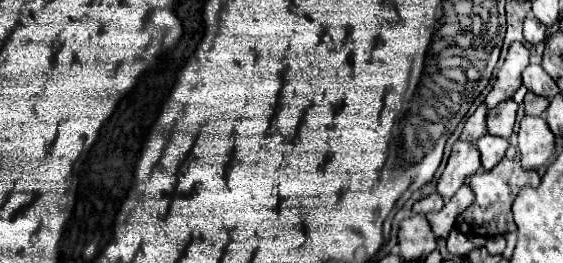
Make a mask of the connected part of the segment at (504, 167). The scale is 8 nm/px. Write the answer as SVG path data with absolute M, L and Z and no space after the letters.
M503 158L493 170L489 172L481 172L481 174L473 174L469 178L469 186L475 192L475 202L463 210L457 218L457 230L467 234L467 236L483 236L483 238L491 238L497 234L507 234L511 230L515 230L515 220L513 220L513 200L519 194L521 186L537 186L539 184L539 174L537 170L525 170L517 160L509 160Z

